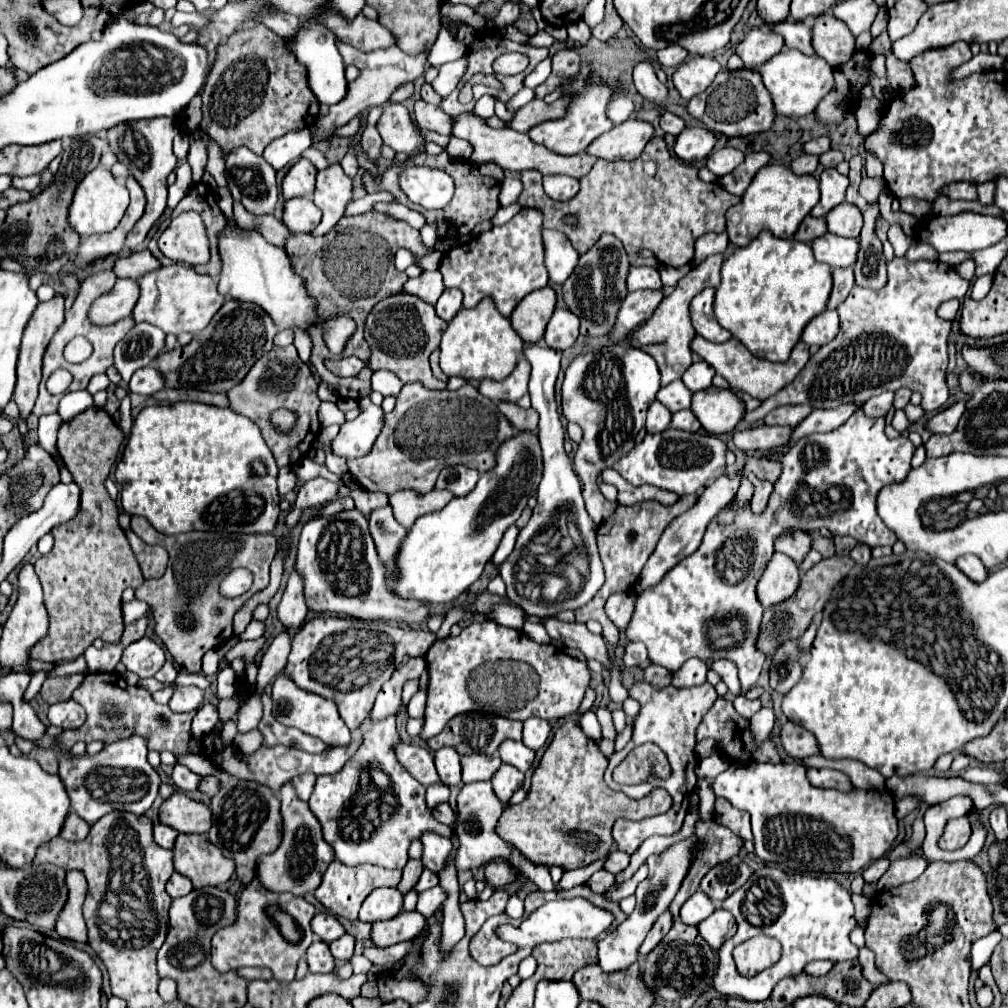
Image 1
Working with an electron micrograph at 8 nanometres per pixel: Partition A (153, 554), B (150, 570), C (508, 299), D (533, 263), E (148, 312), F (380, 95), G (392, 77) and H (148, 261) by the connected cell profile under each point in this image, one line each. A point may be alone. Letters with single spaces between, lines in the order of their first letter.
A B
C D
E
F G
H

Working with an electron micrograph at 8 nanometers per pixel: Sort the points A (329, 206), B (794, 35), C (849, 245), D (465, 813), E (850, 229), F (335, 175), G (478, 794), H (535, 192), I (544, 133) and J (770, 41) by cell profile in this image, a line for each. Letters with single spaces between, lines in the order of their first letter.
A F
B
C
D G
E
H
I
J

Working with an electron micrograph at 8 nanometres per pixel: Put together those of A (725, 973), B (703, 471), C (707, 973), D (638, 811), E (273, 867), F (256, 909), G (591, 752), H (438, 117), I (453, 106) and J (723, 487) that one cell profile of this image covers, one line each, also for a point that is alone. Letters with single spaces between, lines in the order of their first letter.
A
B
C
D G
E
F
H
I
J

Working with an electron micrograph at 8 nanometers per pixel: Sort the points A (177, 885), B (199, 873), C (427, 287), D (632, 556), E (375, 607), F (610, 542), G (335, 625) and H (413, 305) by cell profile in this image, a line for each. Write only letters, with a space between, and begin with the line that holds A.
A
B
C
D F
E
G
H

